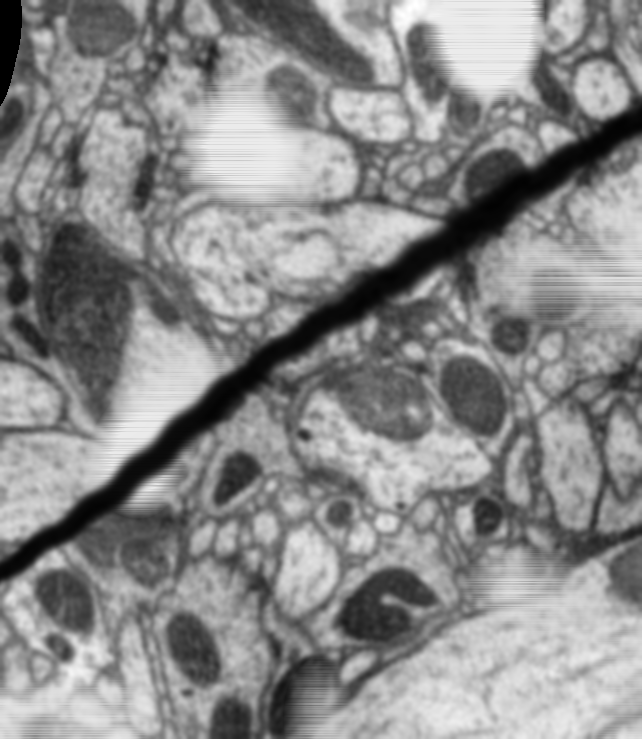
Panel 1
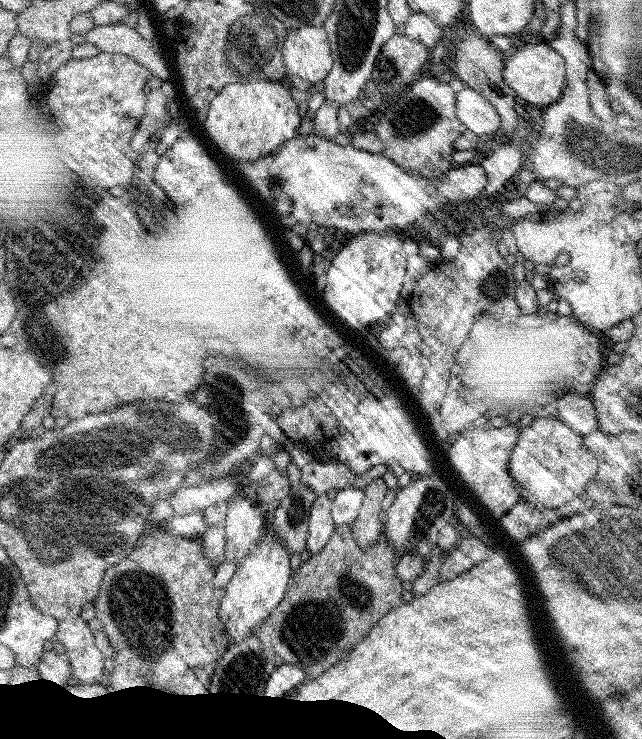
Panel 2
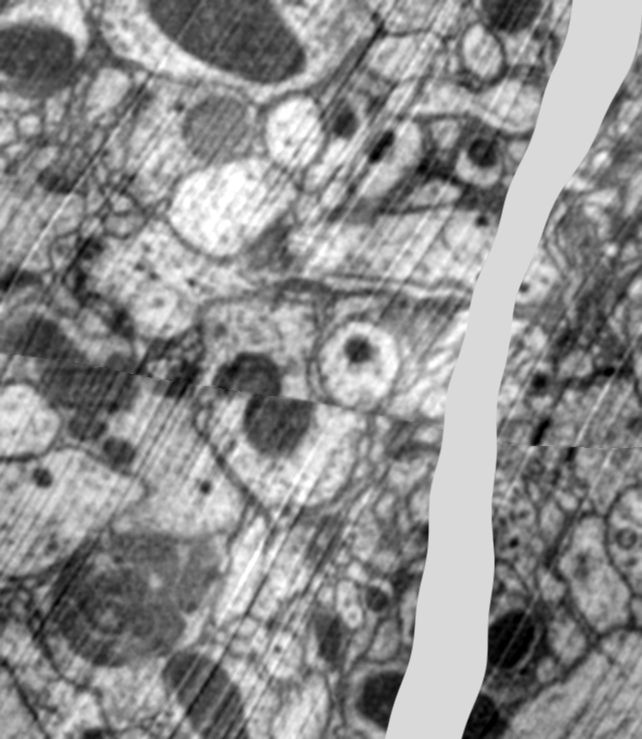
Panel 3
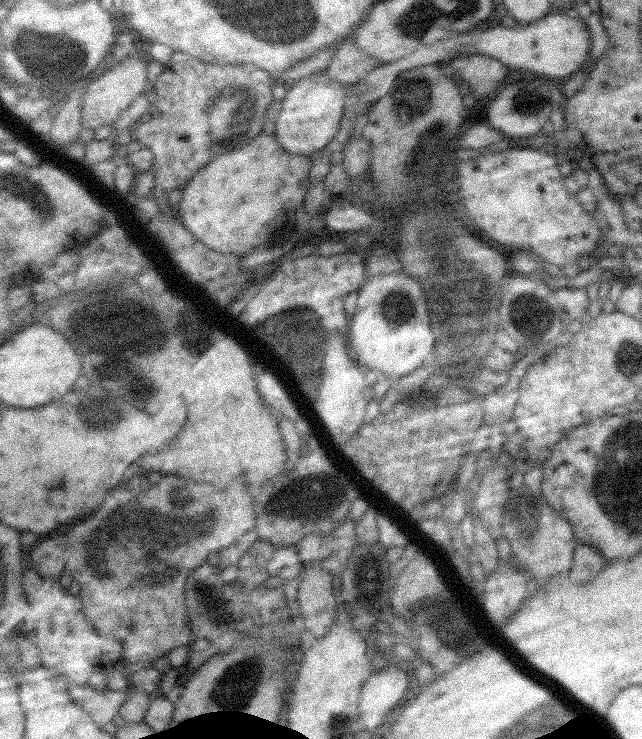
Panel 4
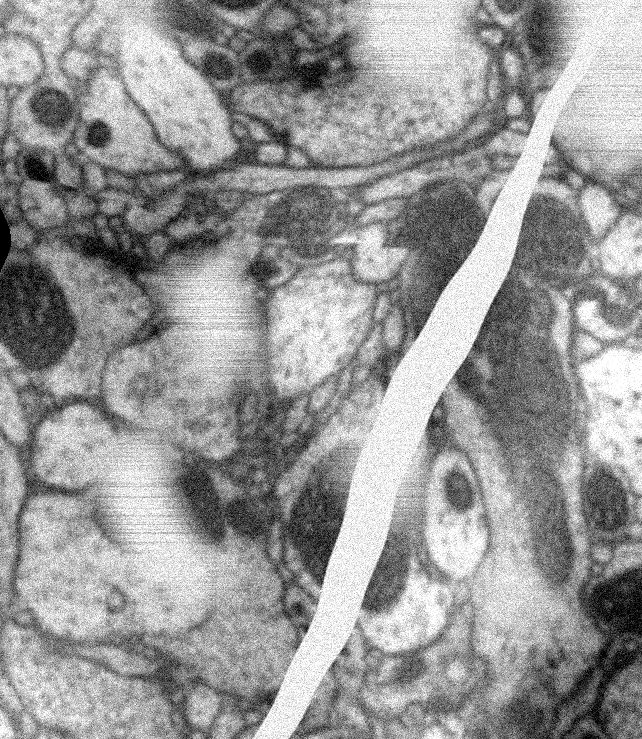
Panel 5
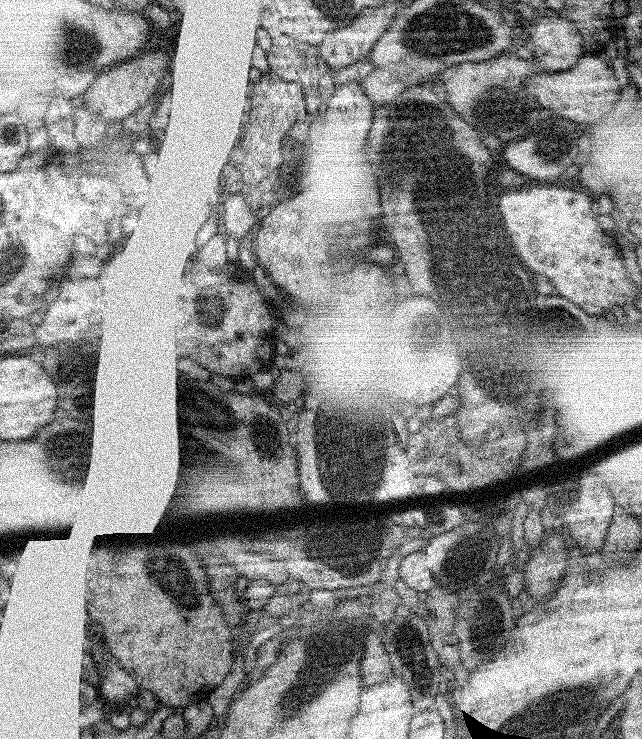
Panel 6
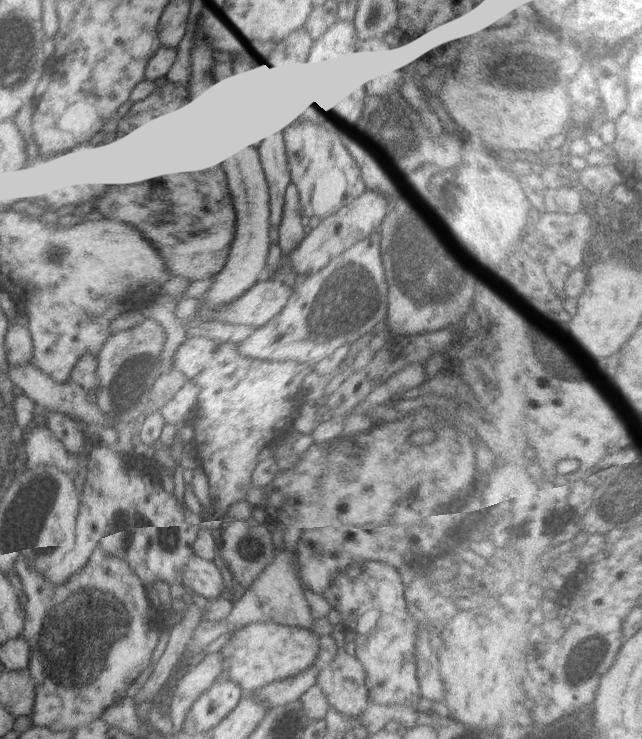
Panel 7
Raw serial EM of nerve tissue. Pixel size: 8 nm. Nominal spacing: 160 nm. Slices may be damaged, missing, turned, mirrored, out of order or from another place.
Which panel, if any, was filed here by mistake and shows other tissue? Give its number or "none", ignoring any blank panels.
7

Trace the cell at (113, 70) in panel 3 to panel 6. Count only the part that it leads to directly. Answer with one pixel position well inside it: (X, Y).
(120, 93)

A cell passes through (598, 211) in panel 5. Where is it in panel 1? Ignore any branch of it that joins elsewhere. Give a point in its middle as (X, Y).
(558, 16)

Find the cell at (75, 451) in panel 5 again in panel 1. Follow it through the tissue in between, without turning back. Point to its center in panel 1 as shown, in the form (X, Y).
(12, 395)

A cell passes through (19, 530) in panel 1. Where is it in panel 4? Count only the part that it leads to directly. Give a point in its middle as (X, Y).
(45, 466)

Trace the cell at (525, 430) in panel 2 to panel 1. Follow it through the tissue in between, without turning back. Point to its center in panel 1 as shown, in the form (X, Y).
(625, 453)

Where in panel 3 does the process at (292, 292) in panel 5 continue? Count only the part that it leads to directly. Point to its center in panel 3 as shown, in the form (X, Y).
(222, 209)

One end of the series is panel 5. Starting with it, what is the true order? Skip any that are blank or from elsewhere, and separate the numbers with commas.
5, 6, 4, 3, 2, 1

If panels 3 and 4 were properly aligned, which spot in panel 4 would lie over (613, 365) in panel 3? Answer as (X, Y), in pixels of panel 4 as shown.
(615, 294)

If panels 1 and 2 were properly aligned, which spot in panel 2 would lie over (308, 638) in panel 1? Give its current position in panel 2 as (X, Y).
(256, 625)

